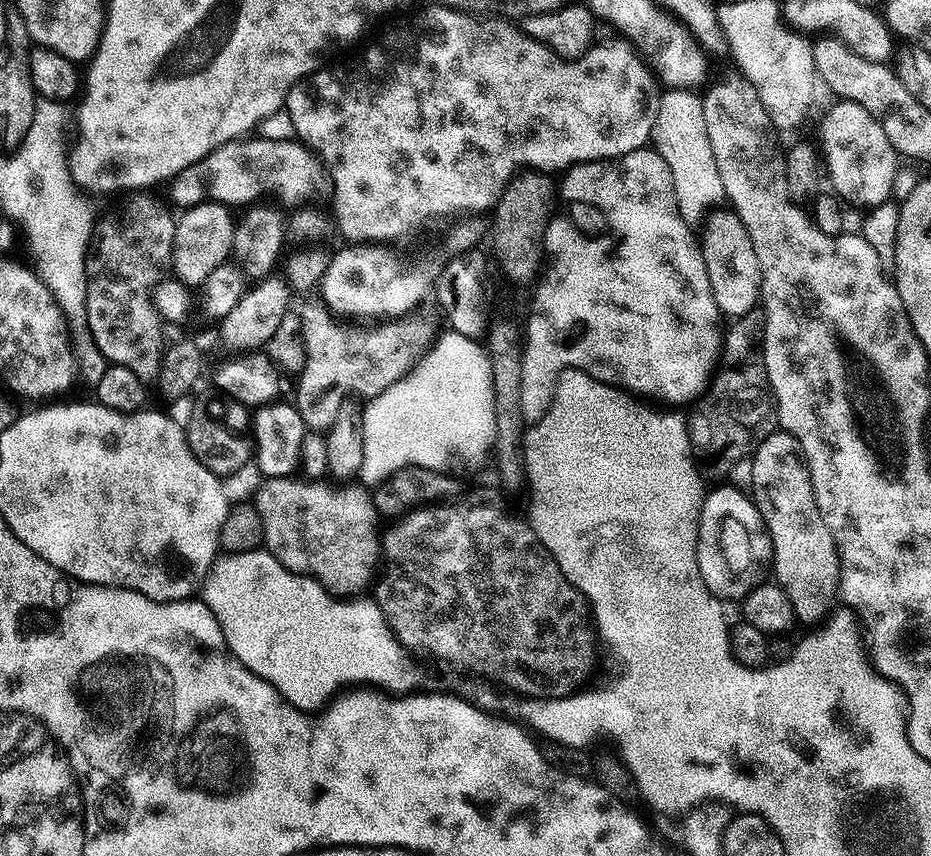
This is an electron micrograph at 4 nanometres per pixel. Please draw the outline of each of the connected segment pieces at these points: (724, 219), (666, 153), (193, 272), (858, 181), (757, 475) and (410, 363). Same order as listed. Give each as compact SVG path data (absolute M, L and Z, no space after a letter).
M712 210L707 213L704 224L704 240L699 241L700 252L704 255L706 262L706 274L710 274L710 290L714 294L714 302L718 310L725 317L735 318L744 316L753 311L760 304L760 287L762 286L762 270L758 266L758 254L754 254L754 242L750 242L750 234L746 234L746 226L736 213L731 210L725 212L715 212Z
M675 88L659 97L650 141L651 147L655 148L666 166L670 166L680 216L689 222L699 221L711 206L717 205L714 203L725 199L722 178L718 178L718 166L706 134L704 101L694 93L692 90Z
M205 202L196 204L193 208L183 209L179 213L170 261L171 271L176 271L173 272L175 279L180 280L186 286L193 286L192 284L200 286L211 281L217 275L215 272L224 263L223 268L229 263L232 256L234 216L232 220L228 212L231 211L223 204Z
M838 100L834 104L825 114L820 128L826 176L830 178L833 193L843 203L869 210L889 201L900 158L884 132L881 119L854 101Z
M774 430L760 443L752 453L753 480L750 487L752 501L760 511L764 520L764 528L772 539L772 566L775 583L784 589L790 598L797 621L802 625L817 625L829 615L833 607L832 599L837 599L840 587L840 559L834 538L830 534L830 526L822 518L818 510L818 502L814 498L814 486L808 473L808 464L804 461L804 451L790 433Z
M319 299L312 300L308 304L308 320L303 321L304 349L306 350L306 362L304 369L298 373L300 380L296 384L296 397L294 403L296 409L302 414L305 425L312 430L327 430L331 428L338 410L342 407L351 392L357 392L363 398L371 398L382 394L388 386L398 382L410 369L415 366L425 352L432 347L438 335L436 320L428 312L413 310L404 316L385 319L376 322L373 328L359 328L359 323L345 322L337 318L332 309Z

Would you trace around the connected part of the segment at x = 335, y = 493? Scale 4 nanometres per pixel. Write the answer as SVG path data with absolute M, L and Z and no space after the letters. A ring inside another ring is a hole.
M292 476L268 478L254 493L254 503L262 518L263 547L272 553L274 559L282 562L282 566L299 576L316 580L337 598L352 598L363 593L360 591L377 579L382 564L382 528L376 525L378 513L375 499L367 487L355 488L352 482L341 483L344 485L339 488L336 484L324 484L328 482L320 478L296 479Z

